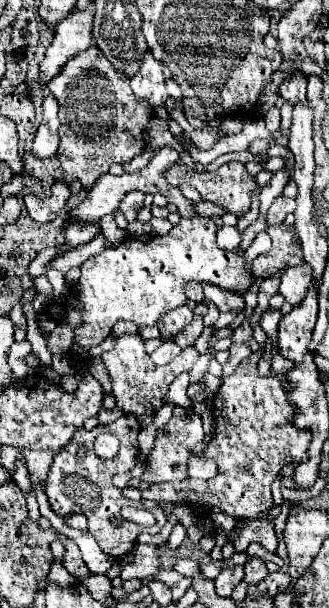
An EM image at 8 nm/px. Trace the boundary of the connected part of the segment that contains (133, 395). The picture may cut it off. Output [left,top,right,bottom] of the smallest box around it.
[101,334,199,418]

